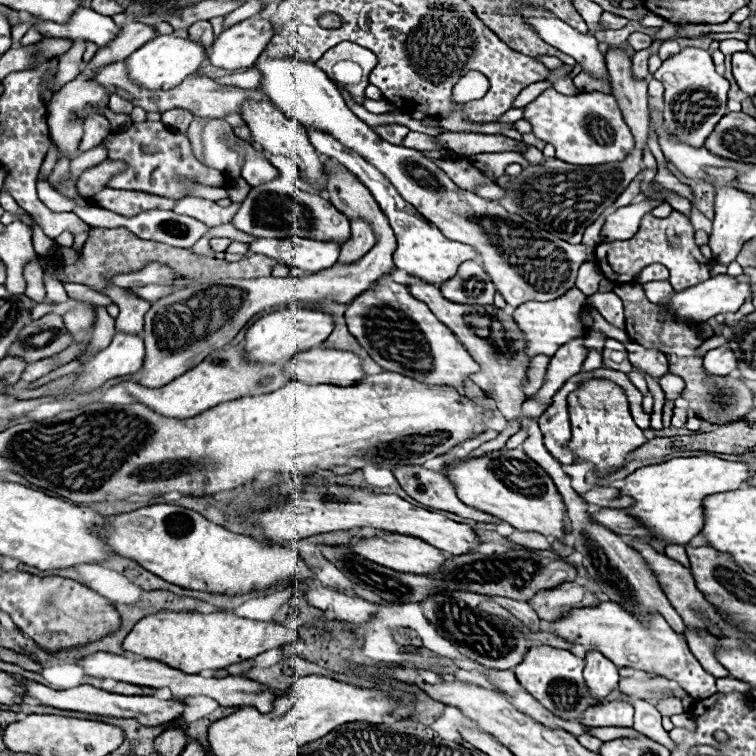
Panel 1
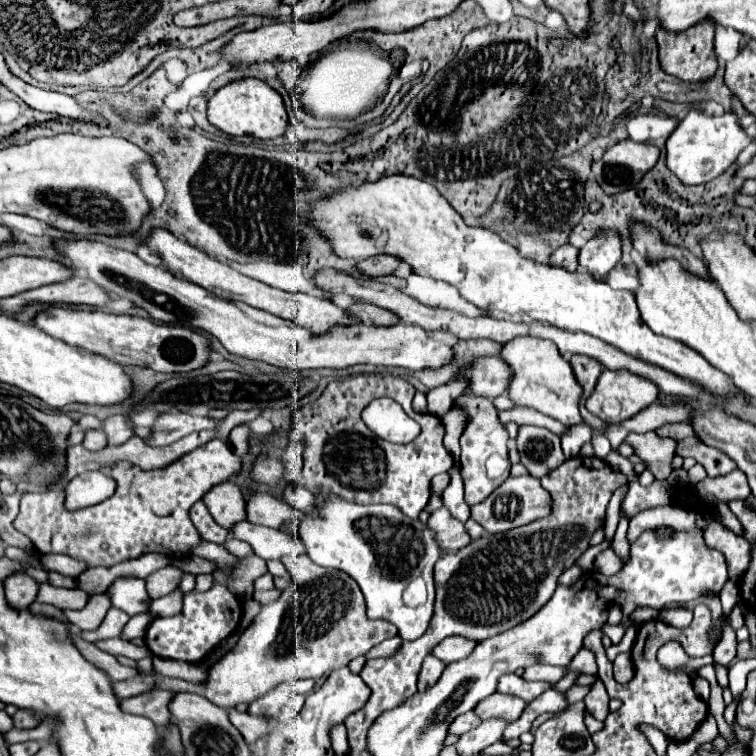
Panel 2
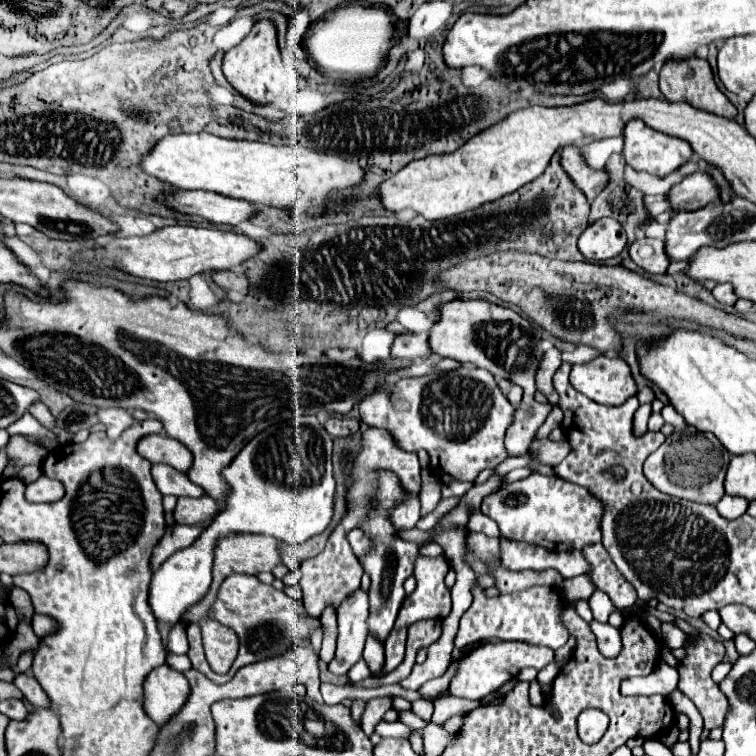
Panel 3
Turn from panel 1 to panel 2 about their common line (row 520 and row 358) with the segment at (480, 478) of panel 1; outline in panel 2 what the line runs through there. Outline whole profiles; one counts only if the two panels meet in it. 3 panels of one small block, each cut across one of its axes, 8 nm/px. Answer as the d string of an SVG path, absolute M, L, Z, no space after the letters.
M522 336L522 338L512 340L508 346L502 346L500 356L514 370L514 378L508 388L508 394L516 406L534 408L534 410L562 422L564 426L582 424L578 402L580 402L584 390L578 384L570 362L566 362L562 358L556 344L552 344L548 340Z

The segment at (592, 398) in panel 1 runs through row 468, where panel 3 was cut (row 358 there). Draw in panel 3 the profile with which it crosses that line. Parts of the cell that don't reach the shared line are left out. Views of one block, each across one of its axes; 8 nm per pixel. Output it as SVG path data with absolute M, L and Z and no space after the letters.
M604 354L586 364L574 364L570 384L590 400L606 406L620 406L636 394L628 364Z

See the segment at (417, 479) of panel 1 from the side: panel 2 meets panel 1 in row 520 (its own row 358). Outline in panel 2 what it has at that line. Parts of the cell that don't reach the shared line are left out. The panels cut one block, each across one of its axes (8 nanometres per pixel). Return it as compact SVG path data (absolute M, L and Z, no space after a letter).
M476 358L462 376L470 380L468 388L472 394L494 400L508 390L514 372L502 358Z

